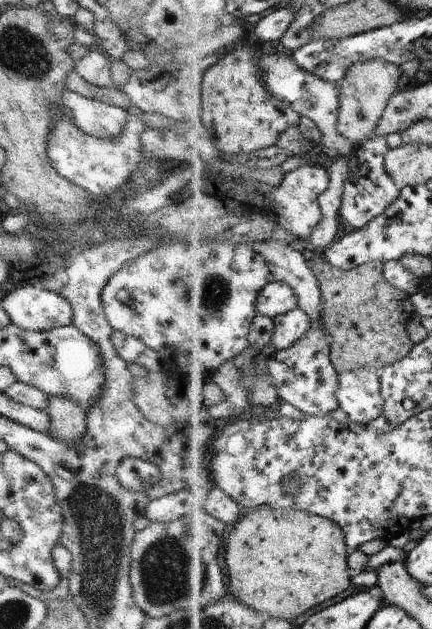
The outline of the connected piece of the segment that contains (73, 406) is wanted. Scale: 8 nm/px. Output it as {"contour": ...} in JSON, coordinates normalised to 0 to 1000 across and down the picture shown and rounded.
{"contour":[[[118,628],[111,634],[106,652],[113,657],[118,682],[106,688],[146,701],[148,707],[183,701],[197,688],[204,653],[150,628]]]}

